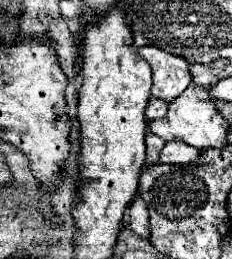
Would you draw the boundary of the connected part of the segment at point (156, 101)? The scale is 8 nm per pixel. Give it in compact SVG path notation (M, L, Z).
M150 98L148 106L146 106L146 122L152 122L156 118L162 118L168 110L168 104L160 98Z

